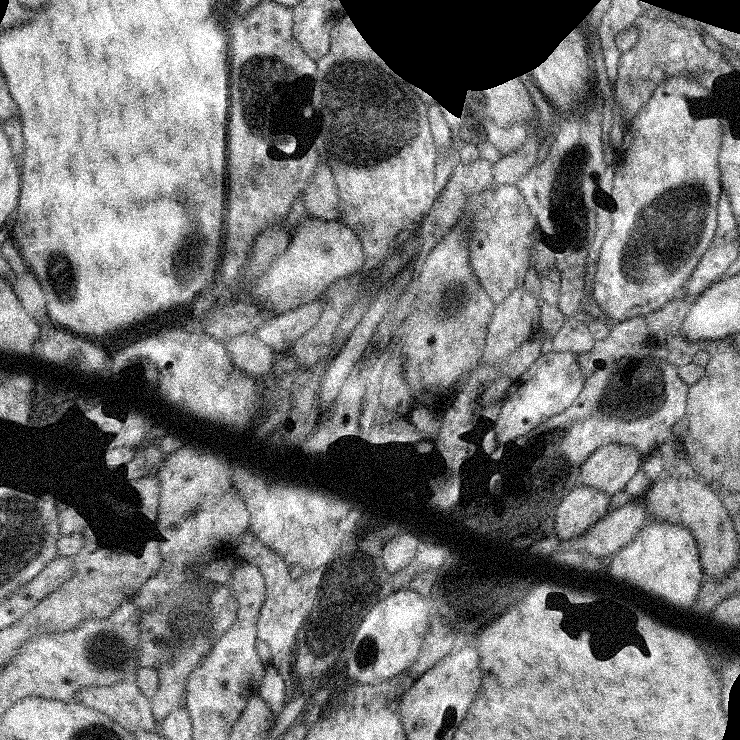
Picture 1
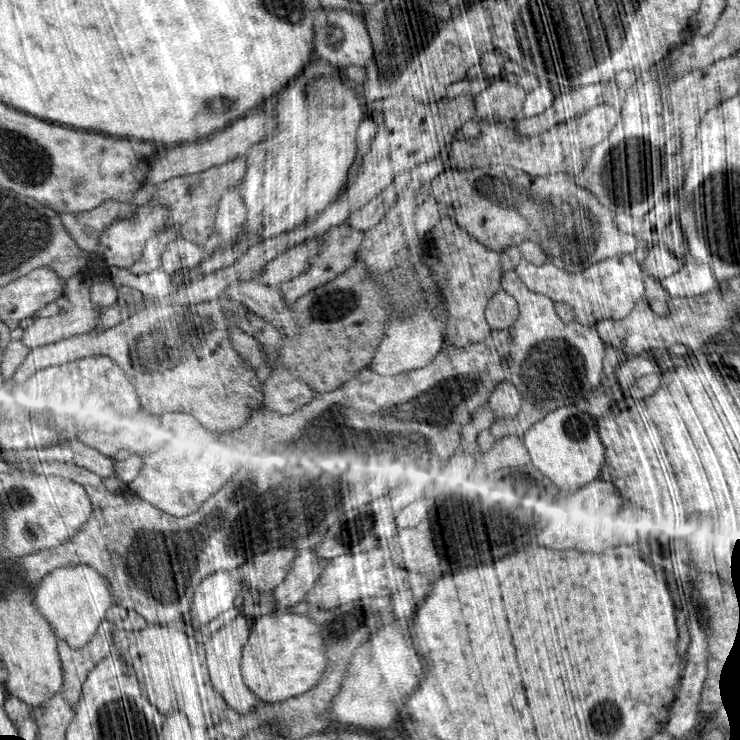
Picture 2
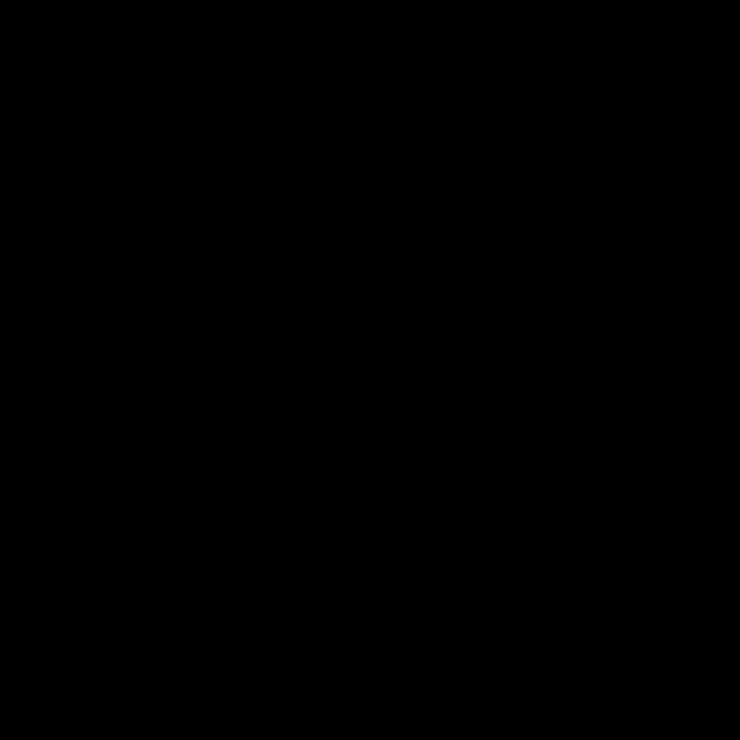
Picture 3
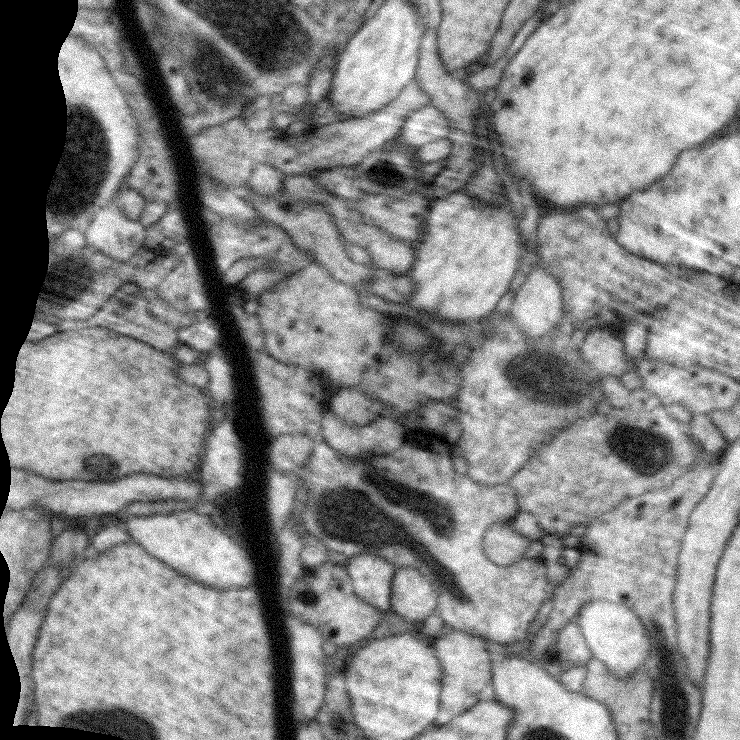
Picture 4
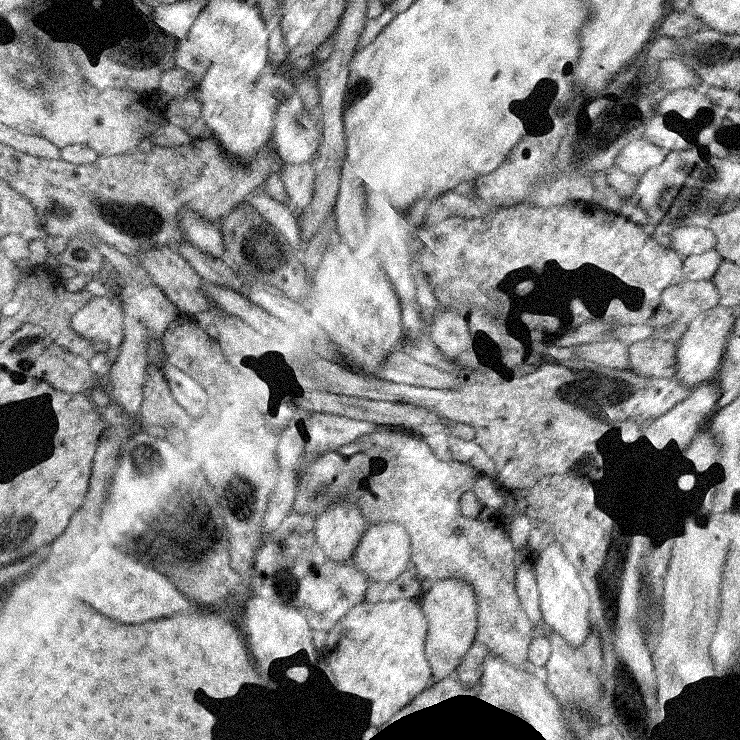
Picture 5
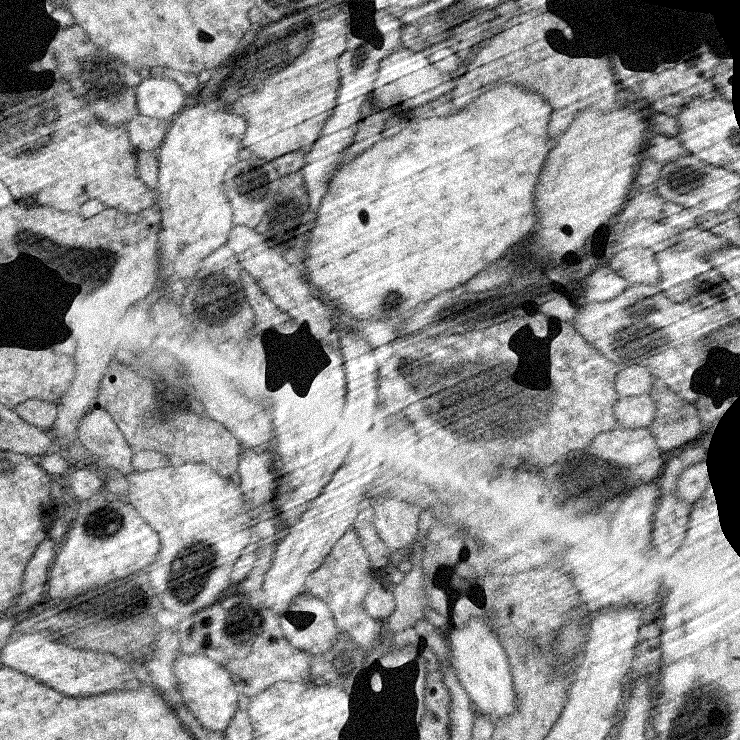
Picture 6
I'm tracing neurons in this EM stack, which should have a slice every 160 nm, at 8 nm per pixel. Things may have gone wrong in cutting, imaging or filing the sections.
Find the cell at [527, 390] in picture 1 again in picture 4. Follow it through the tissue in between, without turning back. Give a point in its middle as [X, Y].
[503, 546]

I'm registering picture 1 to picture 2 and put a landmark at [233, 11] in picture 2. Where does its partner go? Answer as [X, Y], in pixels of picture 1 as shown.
[88, 256]

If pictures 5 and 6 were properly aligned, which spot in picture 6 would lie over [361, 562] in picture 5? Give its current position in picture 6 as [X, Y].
[297, 644]

